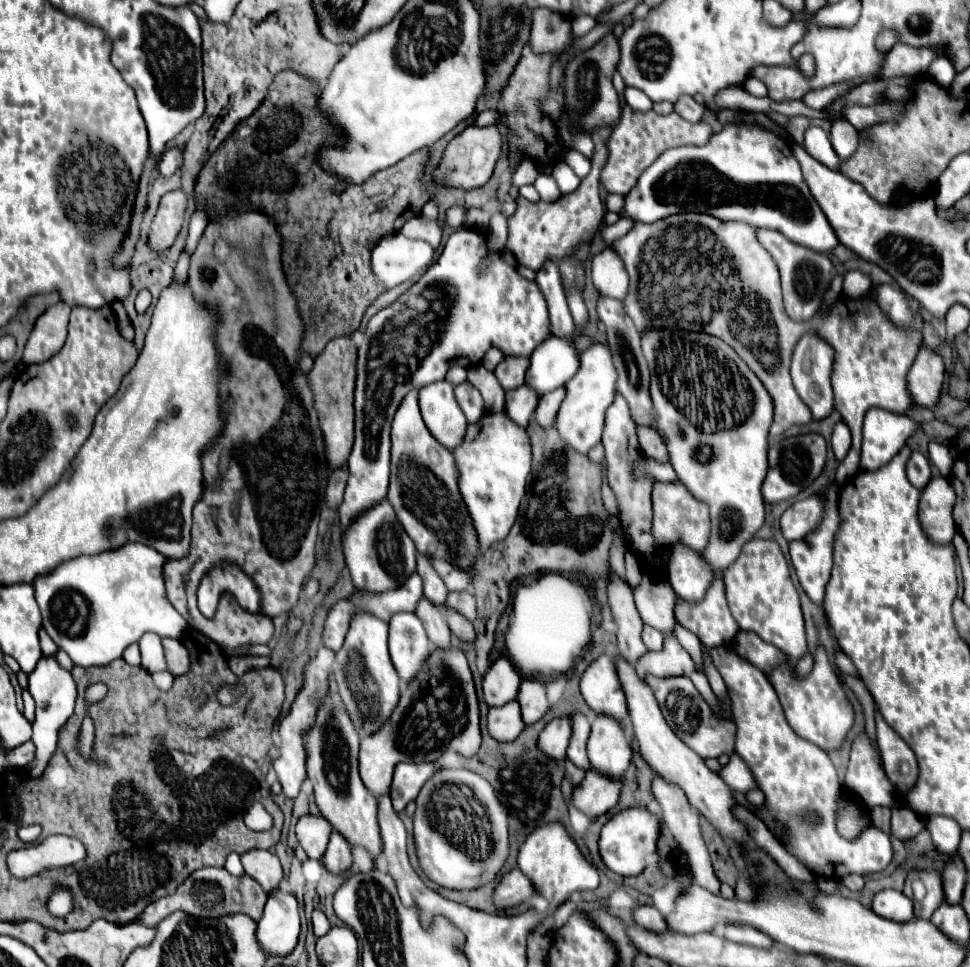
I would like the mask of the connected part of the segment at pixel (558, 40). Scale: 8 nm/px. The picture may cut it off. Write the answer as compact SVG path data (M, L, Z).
M538 8L534 10L530 44L534 52L563 52L575 36L571 22L558 12Z

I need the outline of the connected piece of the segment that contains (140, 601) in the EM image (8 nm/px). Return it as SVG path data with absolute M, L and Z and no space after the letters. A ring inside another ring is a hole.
M130 542L124 548L98 556L64 560L48 576L34 580L36 602L46 632L58 648L68 652L74 664L86 668L106 666L120 658L124 648L138 642L144 632L156 632L162 638L180 638L188 622L166 598L162 580L164 560L160 552L140 542Z

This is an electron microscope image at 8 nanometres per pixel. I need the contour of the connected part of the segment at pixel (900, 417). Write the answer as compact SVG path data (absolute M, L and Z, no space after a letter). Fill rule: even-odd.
M880 408L868 410L864 418L860 468L876 470L888 464L914 430L916 422L906 414L892 414Z

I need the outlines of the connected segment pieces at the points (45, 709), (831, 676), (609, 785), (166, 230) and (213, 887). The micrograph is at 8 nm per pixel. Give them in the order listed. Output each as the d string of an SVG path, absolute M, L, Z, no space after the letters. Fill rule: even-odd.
M42 656L36 664L36 668L28 674L28 690L32 698L36 700L36 718L34 718L34 736L32 742L36 744L36 758L30 762L28 776L40 776L50 760L50 756L56 750L58 742L58 730L62 724L72 716L74 712L74 700L76 700L76 684L72 680L72 674L58 664L54 656Z
M818 645L816 656L814 656L814 668L806 678L796 680L794 668L784 666L784 668L772 670L768 680L772 682L772 686L780 698L780 704L784 708L788 724L800 738L820 746L826 752L834 750L842 744L846 732L850 730L850 726L854 722L854 710L838 682L838 676L828 660L828 653L824 646Z
M588 770L580 786L572 790L568 804L586 814L590 820L596 820L598 816L616 806L620 788L622 780L610 780L594 770Z
M174 190L162 196L148 232L148 248L152 252L162 254L174 244L182 226L184 208L186 208L186 196L182 190Z
M200 868L200 870L192 872L172 896L164 896L164 898L152 902L138 916L138 922L144 926L154 926L162 918L166 918L168 914L172 914L176 910L182 910L182 912L196 916L196 918L208 918L208 916L220 918L220 916L226 916L232 912L242 912L242 914L252 916L254 920L260 920L266 898L268 898L268 894L260 888L260 884L256 884L256 880L250 880L248 874L232 876L226 868Z

